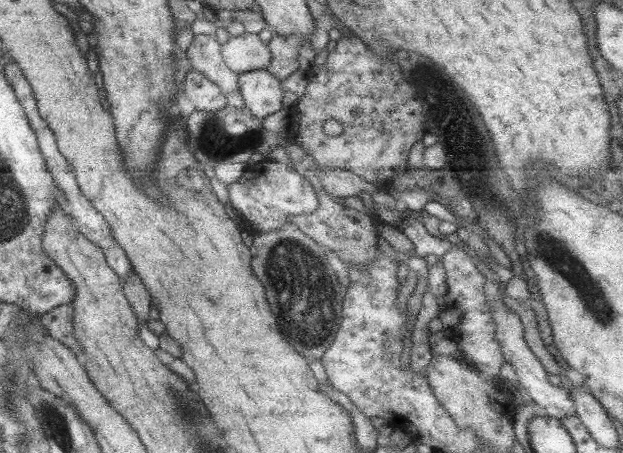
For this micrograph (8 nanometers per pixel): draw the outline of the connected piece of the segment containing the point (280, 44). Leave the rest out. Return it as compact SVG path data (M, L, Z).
M275 34L271 36L267 44L271 59L265 70L283 81L298 68L298 47L301 47L302 39L297 34L288 36Z

